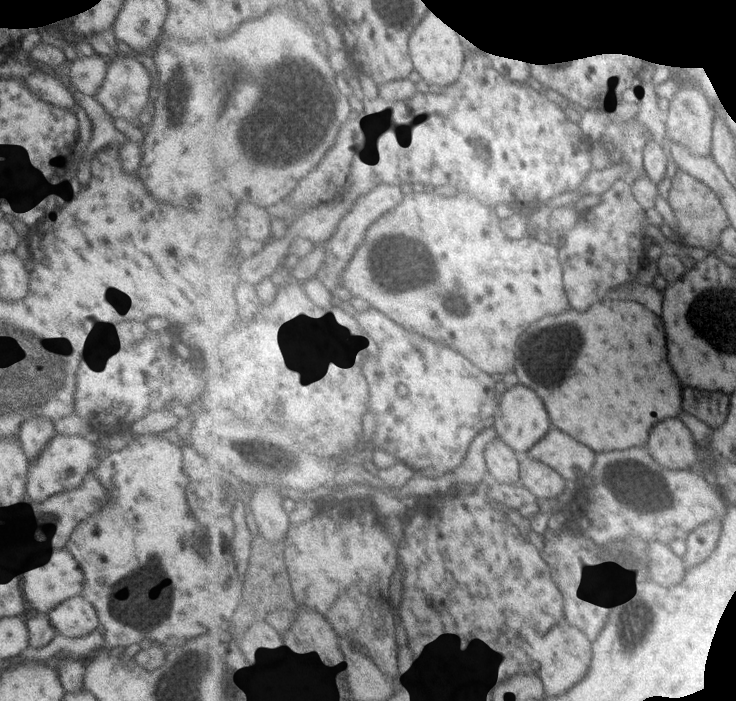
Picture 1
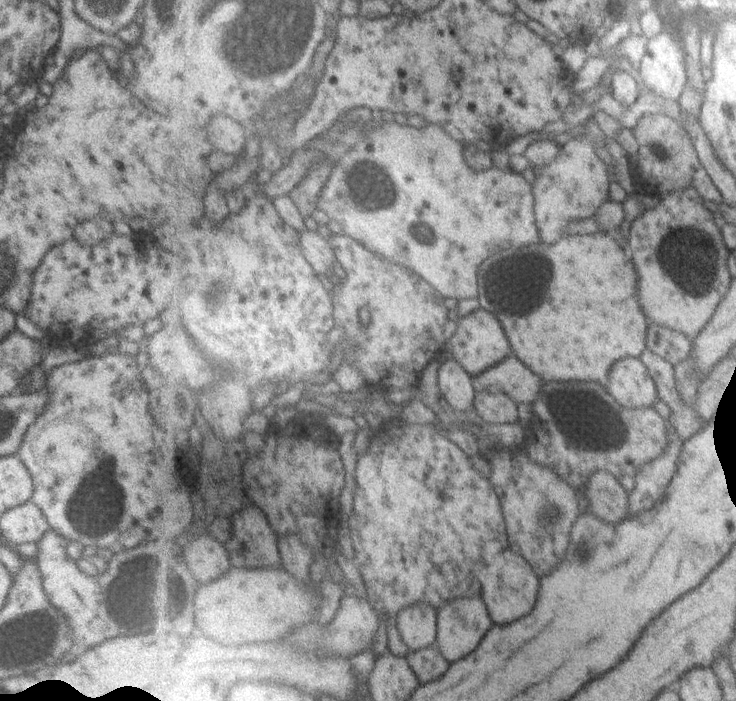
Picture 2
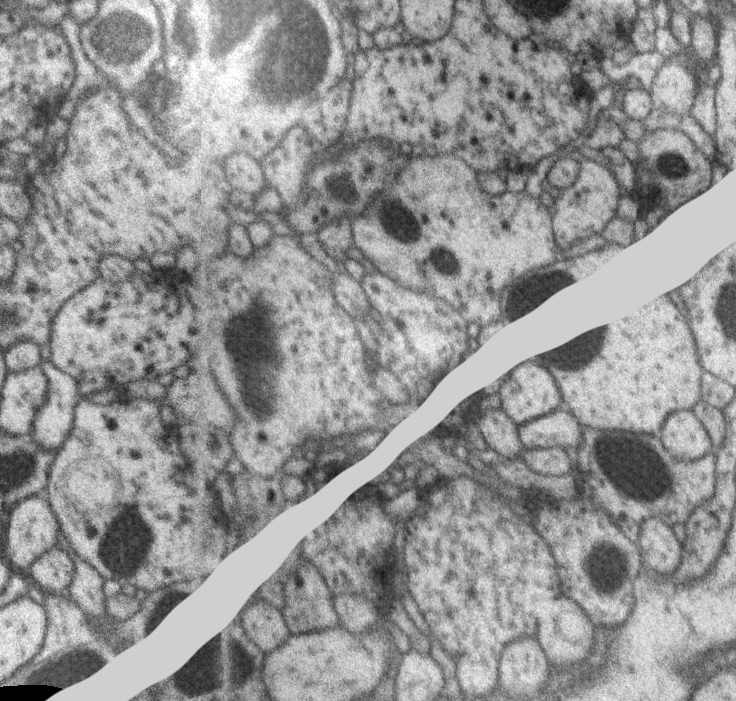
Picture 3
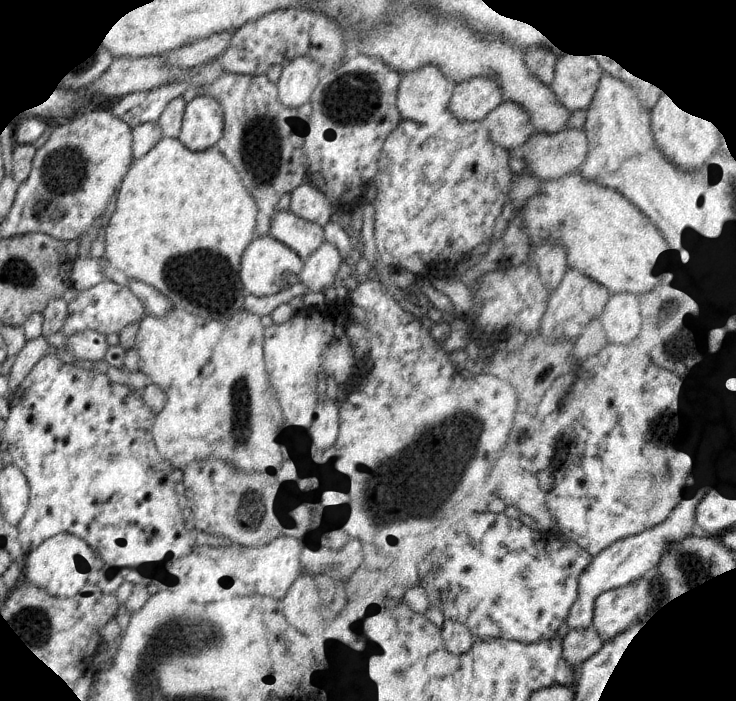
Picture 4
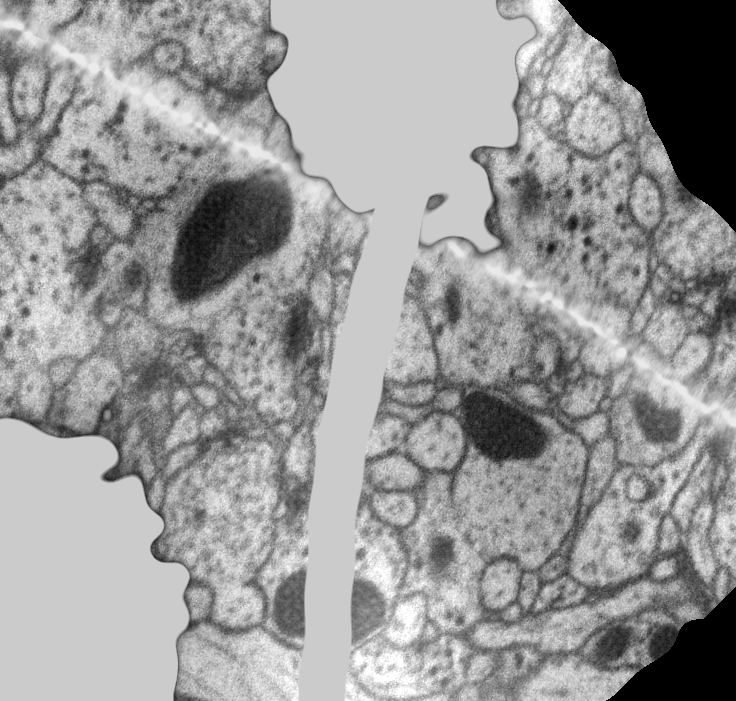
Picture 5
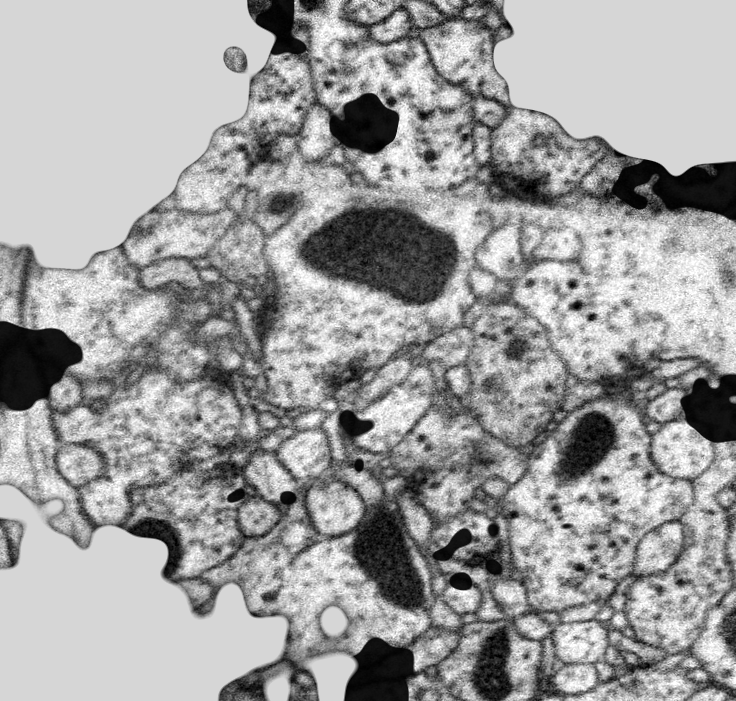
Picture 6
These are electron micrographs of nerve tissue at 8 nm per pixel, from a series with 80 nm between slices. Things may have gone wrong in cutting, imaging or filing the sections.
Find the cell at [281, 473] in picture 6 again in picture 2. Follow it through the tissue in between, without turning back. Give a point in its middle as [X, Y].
[513, 379]

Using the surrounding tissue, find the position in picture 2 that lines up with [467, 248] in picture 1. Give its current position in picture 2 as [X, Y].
[437, 173]

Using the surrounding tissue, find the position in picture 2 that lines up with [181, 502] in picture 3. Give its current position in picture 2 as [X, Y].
[149, 463]

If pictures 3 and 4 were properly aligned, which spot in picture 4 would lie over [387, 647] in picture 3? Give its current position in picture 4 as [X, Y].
[557, 204]

